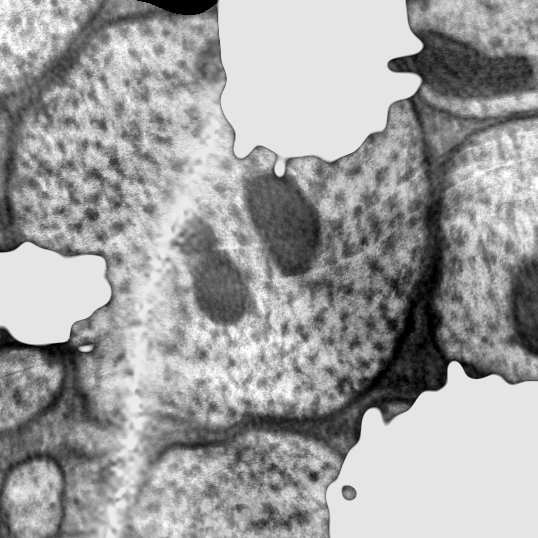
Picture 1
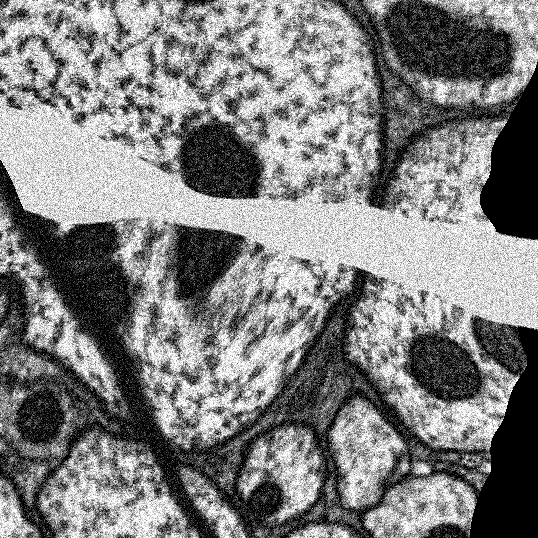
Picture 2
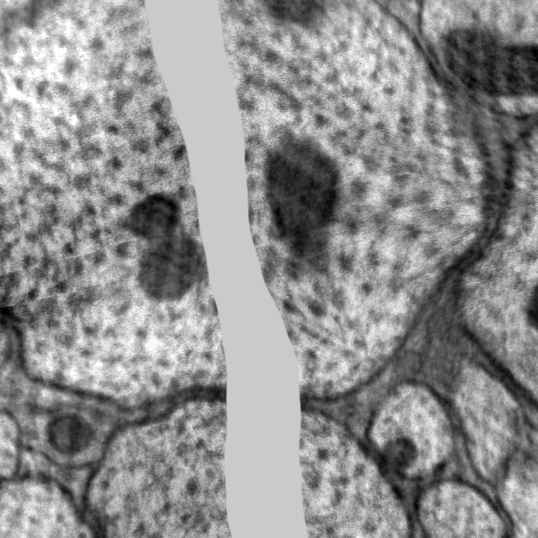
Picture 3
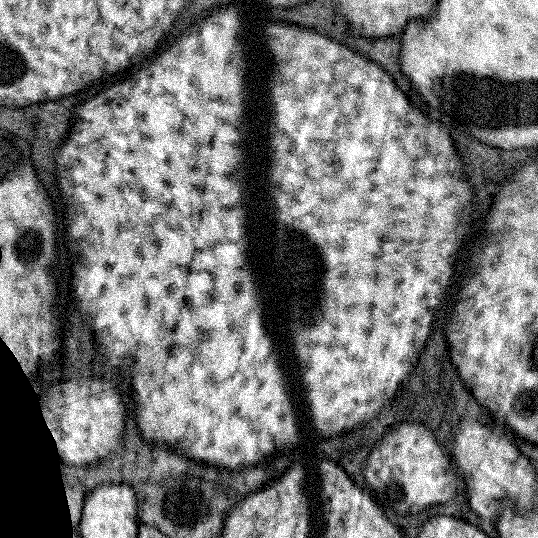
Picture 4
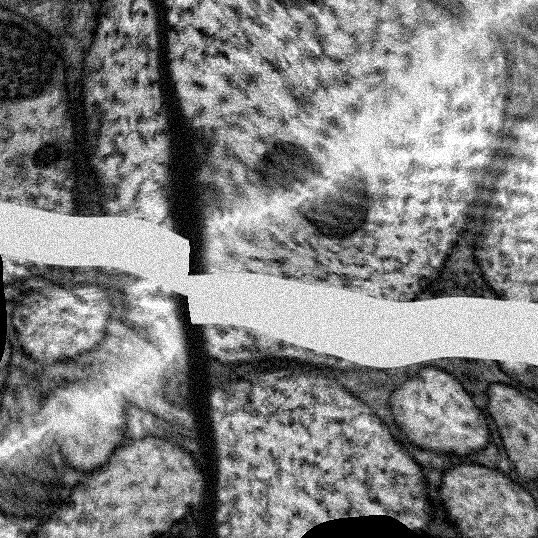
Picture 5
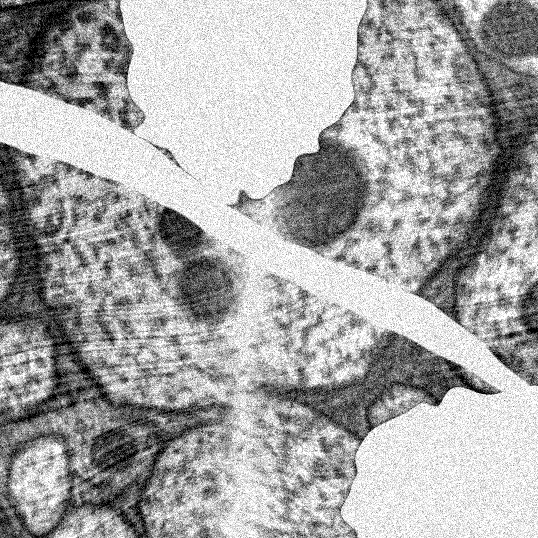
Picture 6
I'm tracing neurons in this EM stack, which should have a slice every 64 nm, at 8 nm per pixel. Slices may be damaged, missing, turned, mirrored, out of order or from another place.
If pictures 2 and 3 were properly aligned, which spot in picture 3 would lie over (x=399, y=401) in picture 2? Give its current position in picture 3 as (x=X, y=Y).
(x=509, y=352)

